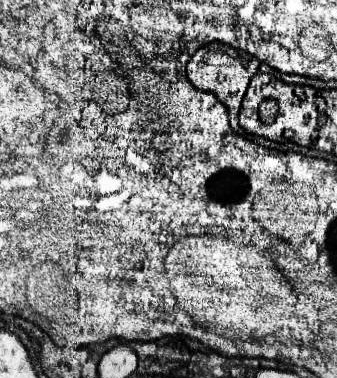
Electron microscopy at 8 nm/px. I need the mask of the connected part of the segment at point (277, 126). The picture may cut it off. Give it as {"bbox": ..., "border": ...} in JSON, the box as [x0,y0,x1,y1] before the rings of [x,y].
{"bbox":[240,73,312,147],"border":[[[258,73],[252,77],[252,83],[244,95],[244,103],[240,109],[240,125],[252,133],[262,135],[272,141],[294,141],[302,147],[310,147],[310,125],[306,121],[308,117],[308,95],[312,93],[312,87],[302,85],[288,85],[272,75]]]}

